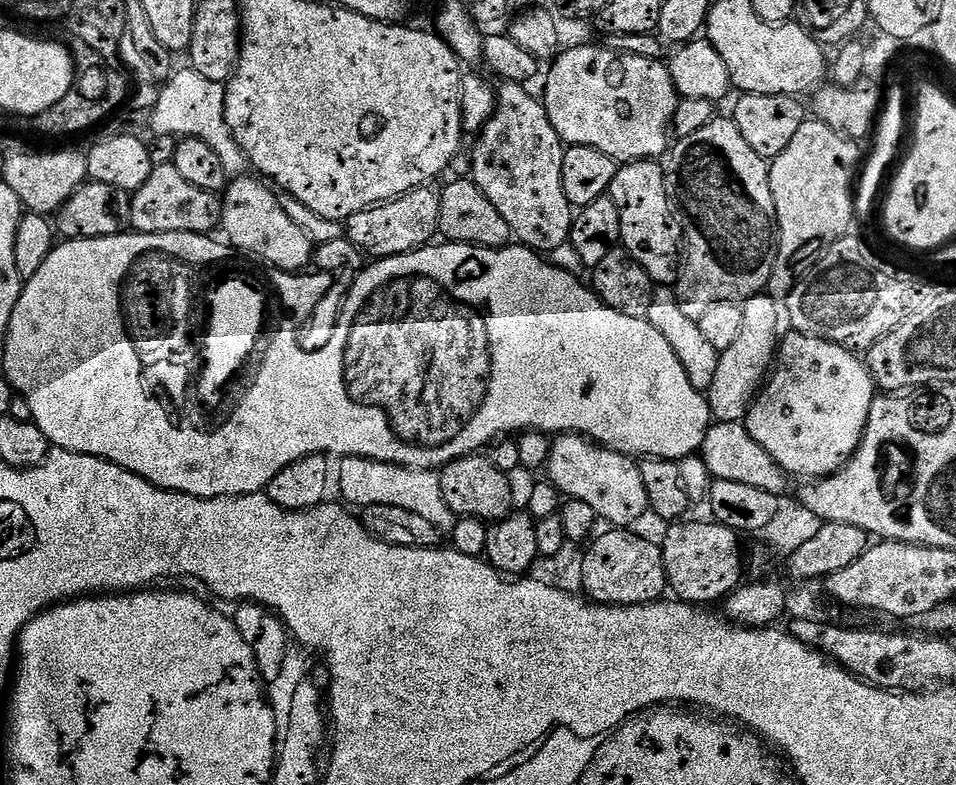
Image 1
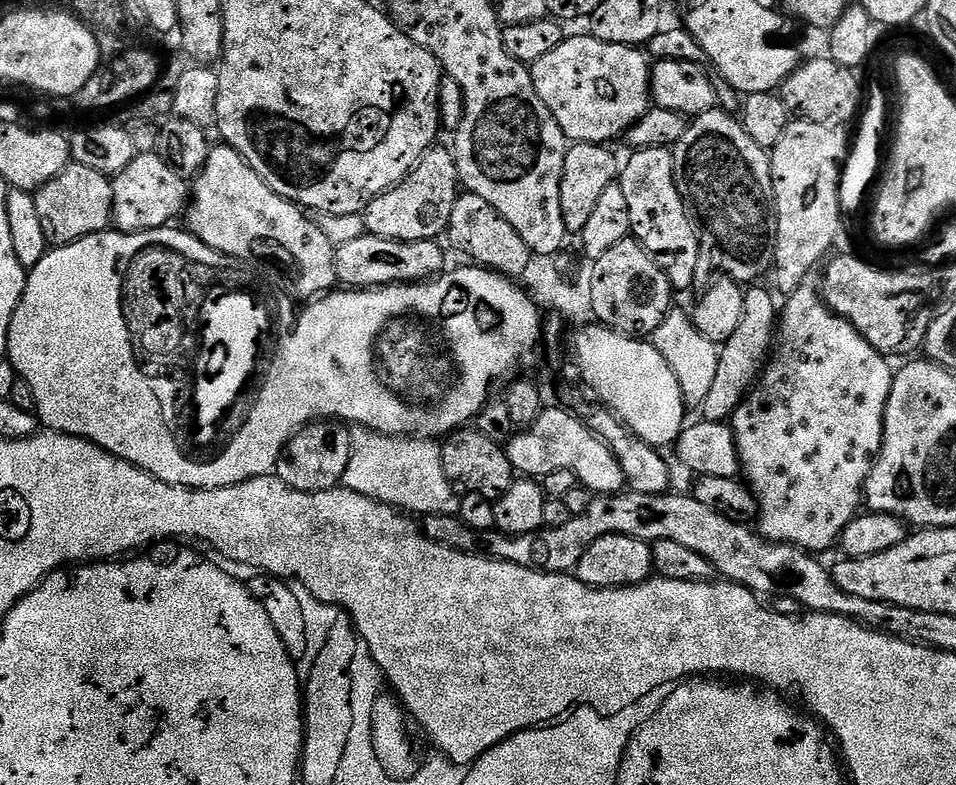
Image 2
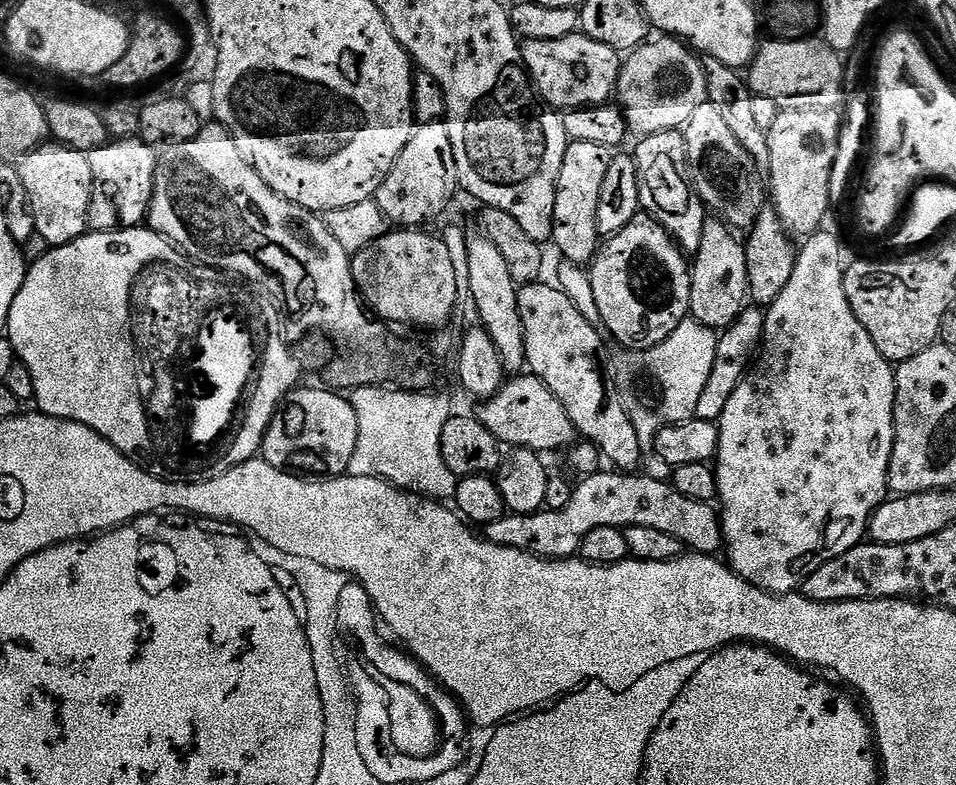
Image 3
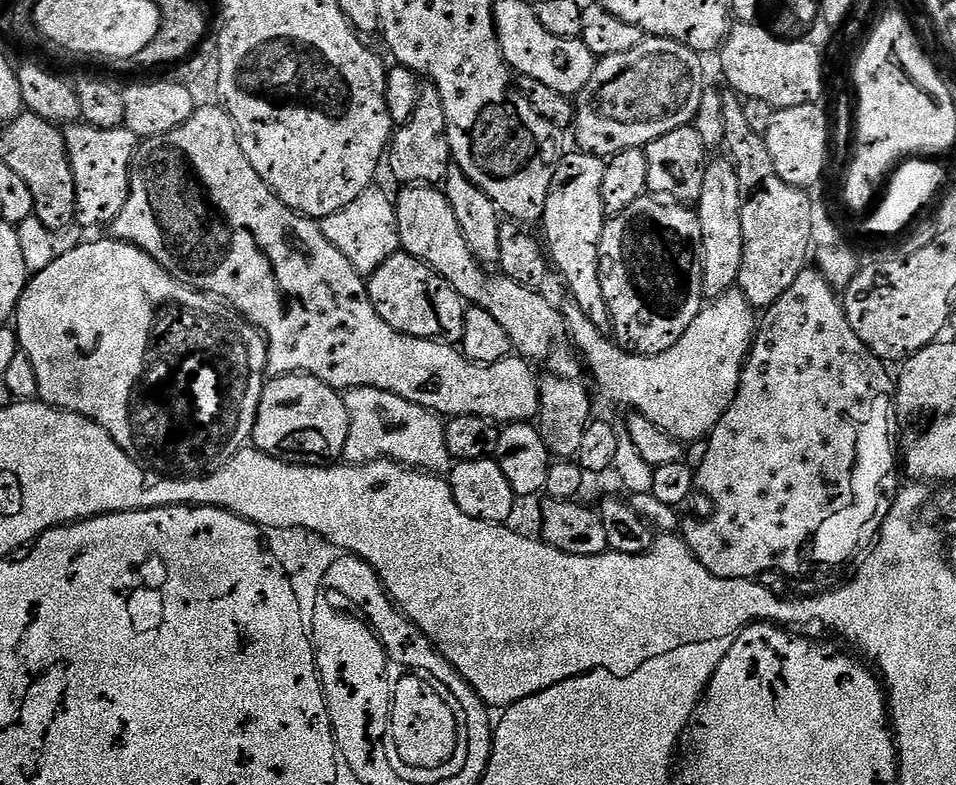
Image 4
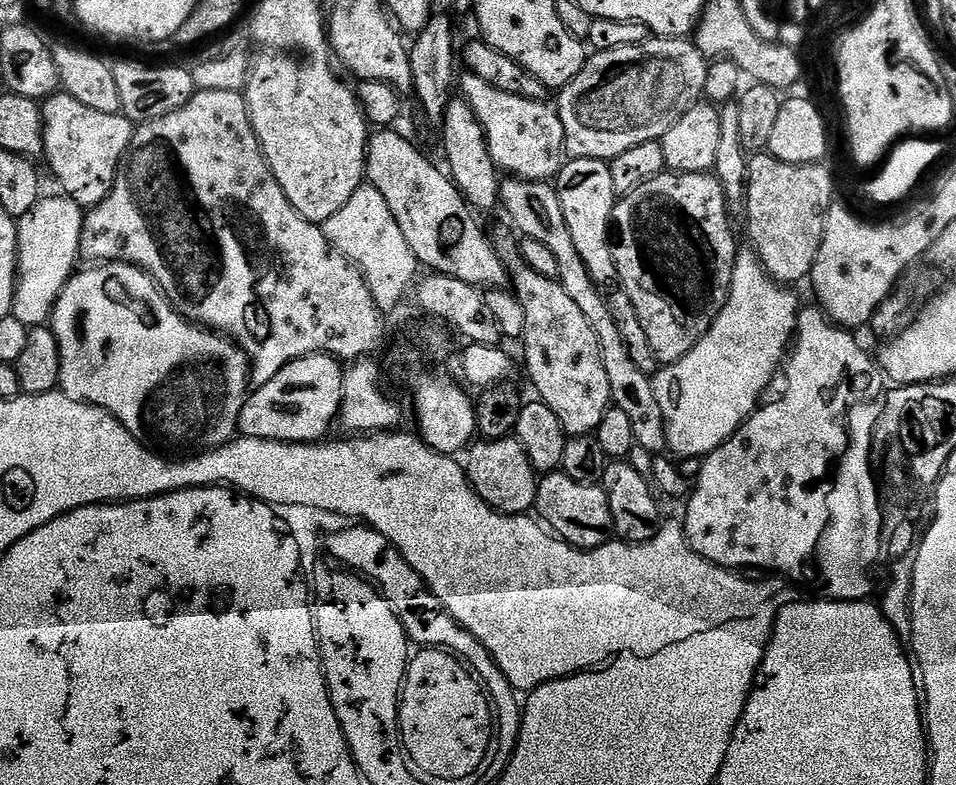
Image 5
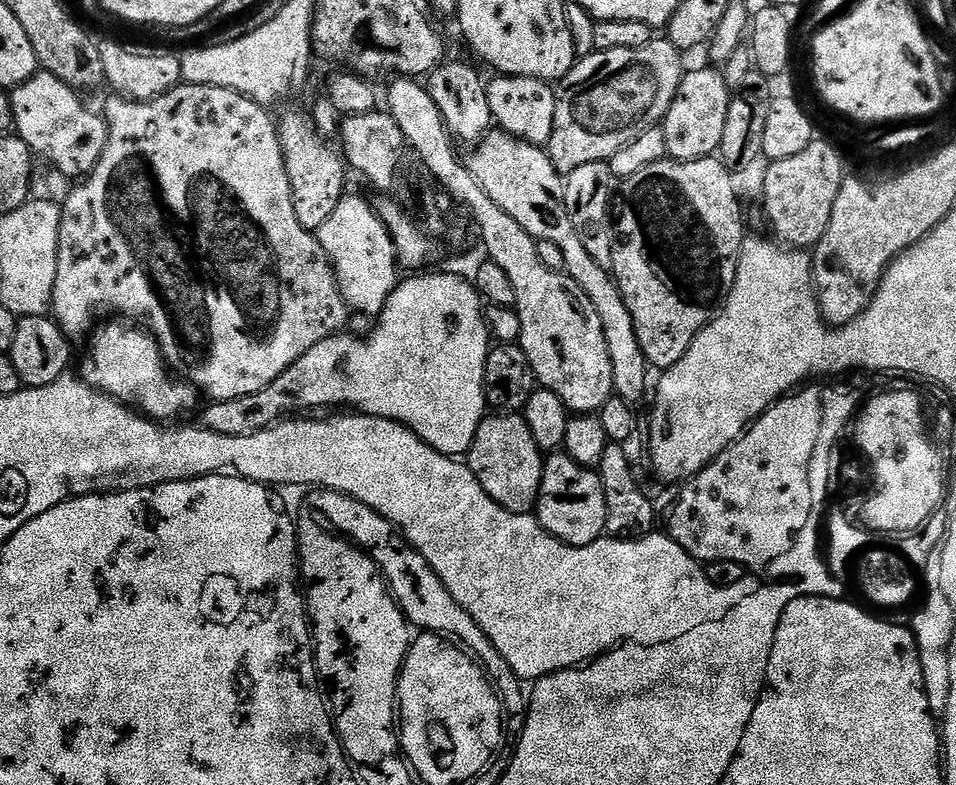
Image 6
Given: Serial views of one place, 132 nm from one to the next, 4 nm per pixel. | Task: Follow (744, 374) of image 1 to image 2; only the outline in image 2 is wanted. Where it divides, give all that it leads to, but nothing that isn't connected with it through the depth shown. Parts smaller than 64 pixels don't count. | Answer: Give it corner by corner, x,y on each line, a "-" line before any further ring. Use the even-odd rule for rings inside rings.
752,286
745,291
741,322
734,334
719,349
718,371
714,374
710,394
706,394
706,402
702,405
702,416
705,420
731,421
738,406
752,391
768,363
778,327
778,300
776,304
777,297
771,291
768,293
766,289
756,287
760,286

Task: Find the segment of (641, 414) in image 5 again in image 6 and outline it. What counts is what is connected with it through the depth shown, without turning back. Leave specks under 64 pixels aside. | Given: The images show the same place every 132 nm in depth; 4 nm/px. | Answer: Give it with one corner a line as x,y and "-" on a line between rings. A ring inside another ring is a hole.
493,130
475,145
472,157
466,163
470,174
478,178
486,195
526,234
537,240
555,242
558,250
562,250
562,258
566,258
566,275
590,298
594,310
598,310
598,318
602,326
602,334
606,338
606,350
610,350
610,366
614,370
614,392
625,403
636,406
644,395
649,395
648,359
642,354
642,346
638,346
638,334
634,334
634,318
626,306
620,287
607,268
598,266
594,258
590,258
590,250
582,246
582,238
578,230
574,230
574,222
570,222
570,214
564,201
564,180
562,174
554,166
547,151
539,144
527,144
508,132

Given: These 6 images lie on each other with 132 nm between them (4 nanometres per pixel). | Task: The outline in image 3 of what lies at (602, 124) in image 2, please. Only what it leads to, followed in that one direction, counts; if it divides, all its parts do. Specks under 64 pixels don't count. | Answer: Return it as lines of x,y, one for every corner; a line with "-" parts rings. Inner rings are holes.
577,34
570,38
558,38
558,42
526,40
523,41
522,51
528,75
540,99
553,109
590,108
613,99
616,84
620,81
622,56
610,46
602,46
602,42

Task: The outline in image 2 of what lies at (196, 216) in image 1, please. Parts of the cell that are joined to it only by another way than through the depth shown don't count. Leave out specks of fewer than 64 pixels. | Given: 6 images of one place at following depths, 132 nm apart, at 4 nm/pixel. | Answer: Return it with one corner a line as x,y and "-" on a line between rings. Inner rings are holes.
142,152
126,166
126,170
111,177
112,224
122,232
149,232
169,227
185,215
190,199
190,184
180,176
165,157
156,152

